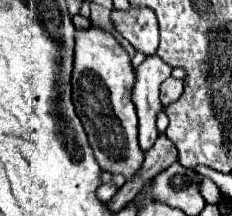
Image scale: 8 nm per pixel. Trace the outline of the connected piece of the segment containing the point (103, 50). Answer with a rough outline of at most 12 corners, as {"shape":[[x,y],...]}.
{"shape":[[99,28],[77,30],[73,104],[101,170],[137,176],[135,70]]}

